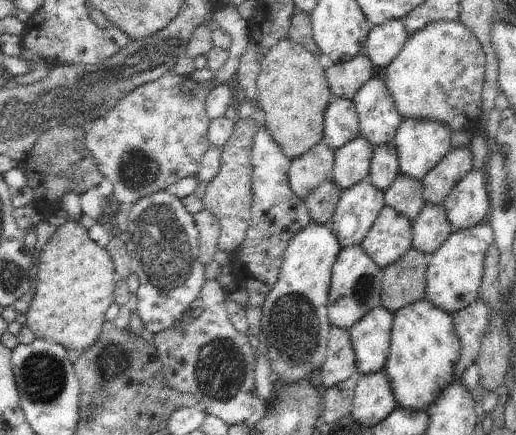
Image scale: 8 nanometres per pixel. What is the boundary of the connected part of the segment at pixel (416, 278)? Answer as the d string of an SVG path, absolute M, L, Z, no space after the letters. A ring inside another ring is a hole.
M411 247L403 257L399 257L399 261L395 261L393 265L387 265L382 269L382 289L380 293L380 303L391 313L403 309L405 305L411 305L415 301L419 301L424 297L426 286L426 269L429 265L431 256L417 251Z

